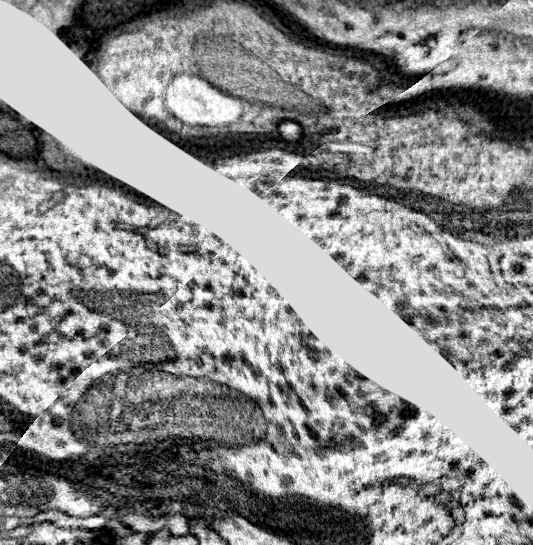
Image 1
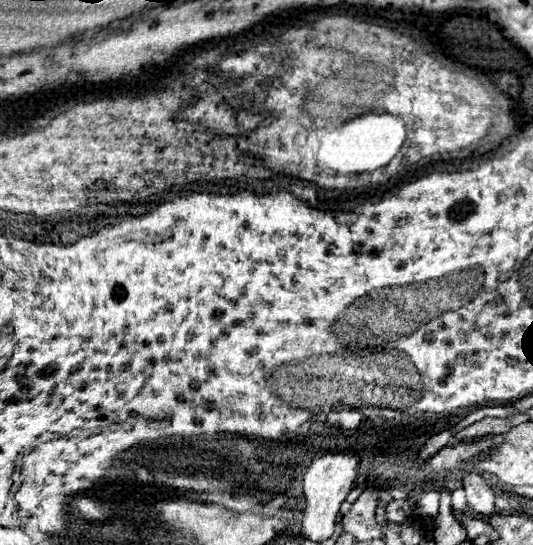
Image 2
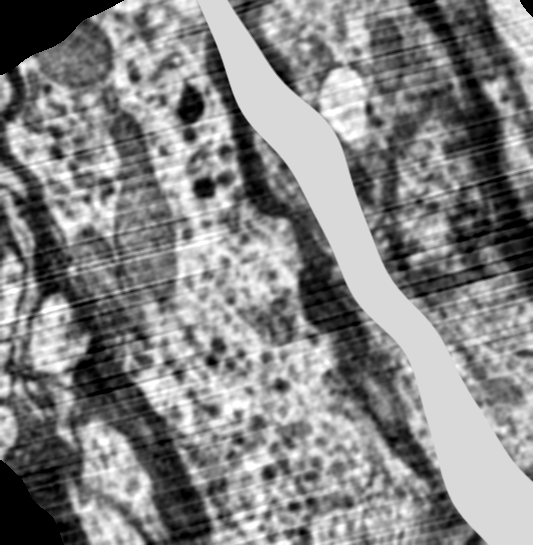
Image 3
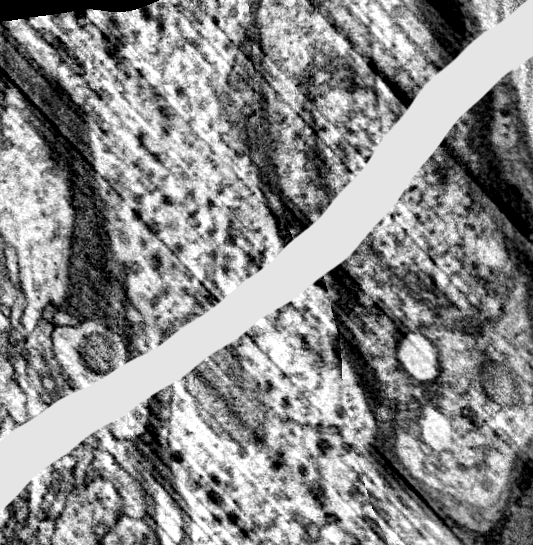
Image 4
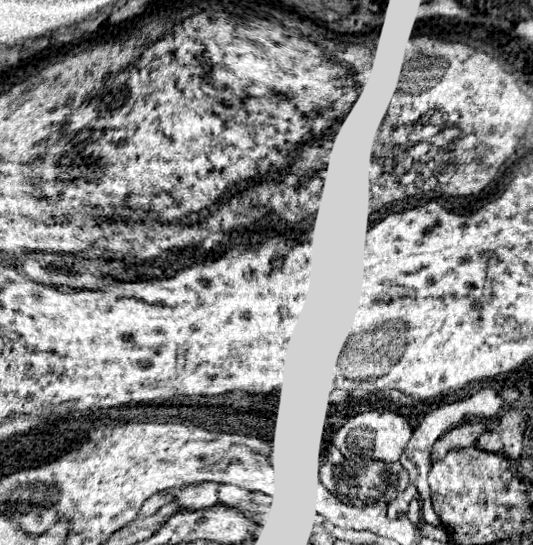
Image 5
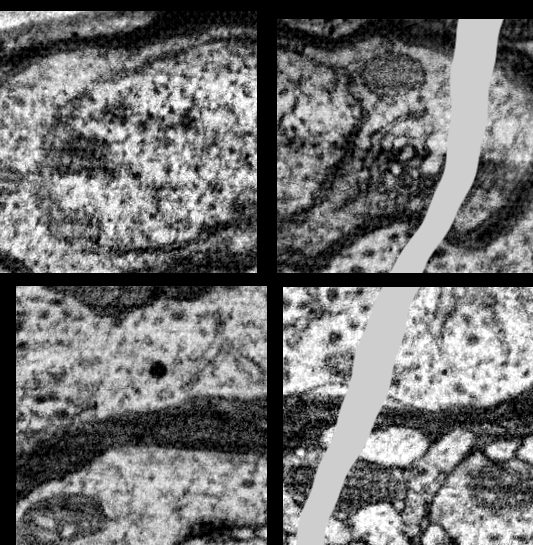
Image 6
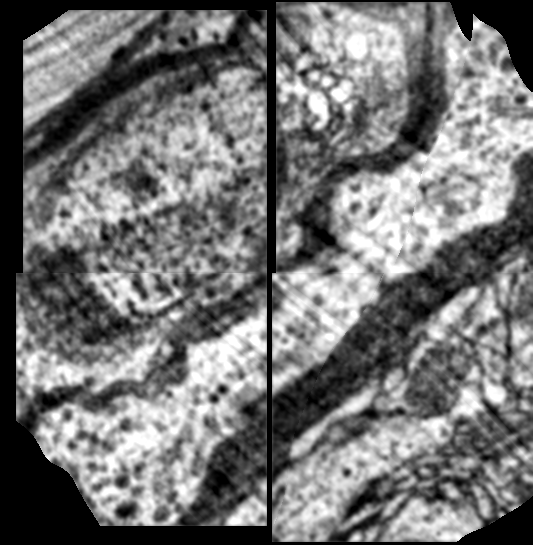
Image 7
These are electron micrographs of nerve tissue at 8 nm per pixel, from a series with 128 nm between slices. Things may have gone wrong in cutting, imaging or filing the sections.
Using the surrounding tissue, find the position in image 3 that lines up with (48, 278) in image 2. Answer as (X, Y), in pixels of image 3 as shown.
(386, 481)

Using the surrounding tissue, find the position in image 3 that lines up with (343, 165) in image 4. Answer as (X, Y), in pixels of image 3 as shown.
(403, 250)

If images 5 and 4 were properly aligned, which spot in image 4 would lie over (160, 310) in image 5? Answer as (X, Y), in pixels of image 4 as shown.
(215, 188)

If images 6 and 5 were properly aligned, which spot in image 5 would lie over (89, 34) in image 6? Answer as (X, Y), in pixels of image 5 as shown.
(96, 26)

